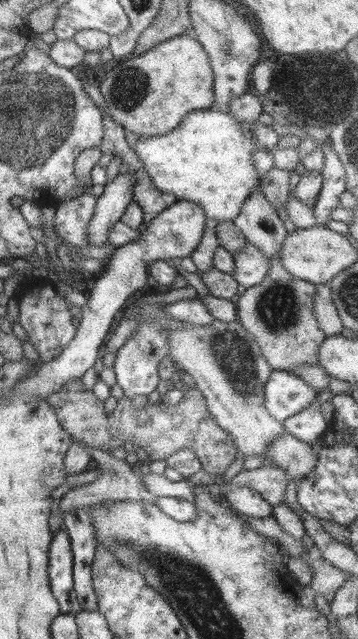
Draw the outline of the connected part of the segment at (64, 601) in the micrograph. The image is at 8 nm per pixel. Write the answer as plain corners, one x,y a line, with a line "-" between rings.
66,531
55,533
48,551
48,578
50,590
58,604
61,614
76,616
83,609
76,598
74,590
74,555
72,543

